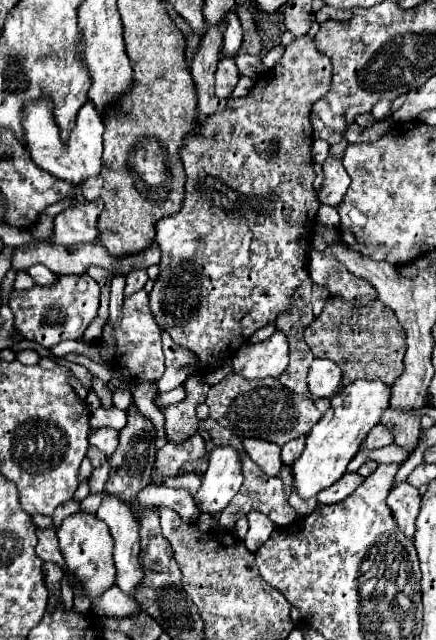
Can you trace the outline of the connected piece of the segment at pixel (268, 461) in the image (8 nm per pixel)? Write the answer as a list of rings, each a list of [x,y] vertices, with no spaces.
[[[243,438],[243,448],[247,452],[247,456],[267,474],[267,476],[277,476],[281,470],[281,460],[279,460],[279,452],[281,448],[277,444],[271,444],[267,440],[259,440],[259,438]]]

